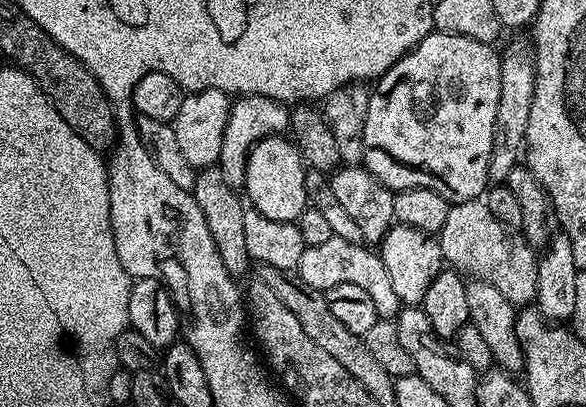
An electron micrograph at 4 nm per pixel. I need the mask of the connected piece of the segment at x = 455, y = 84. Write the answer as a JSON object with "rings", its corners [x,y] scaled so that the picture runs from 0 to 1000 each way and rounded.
{"rings":[[[737,76],[701,128],[691,133],[679,155],[664,165],[652,189],[638,201],[630,243],[630,273],[623,280],[623,332],[619,334],[619,413],[637,428],[652,455],[672,464],[710,464],[725,459],[732,469],[746,469],[771,504],[795,494],[819,491],[834,462],[831,432],[834,430],[834,381],[841,371],[841,332],[848,302],[848,263],[855,243],[855,165],[852,162],[853,133],[840,113],[821,106],[814,96],[800,96],[794,86],[751,81]]]}

